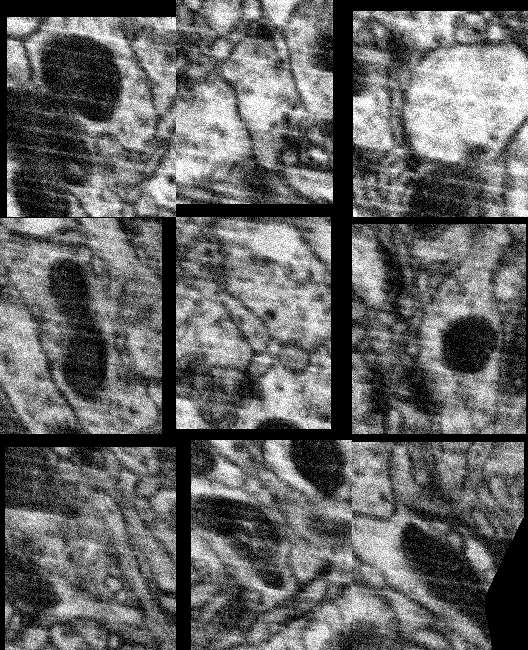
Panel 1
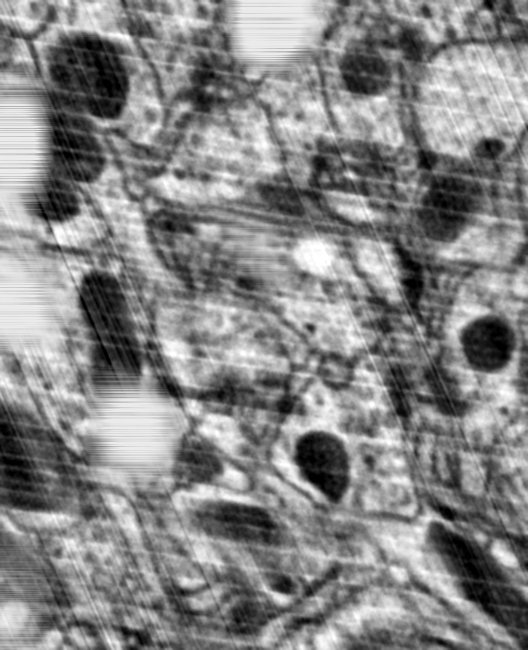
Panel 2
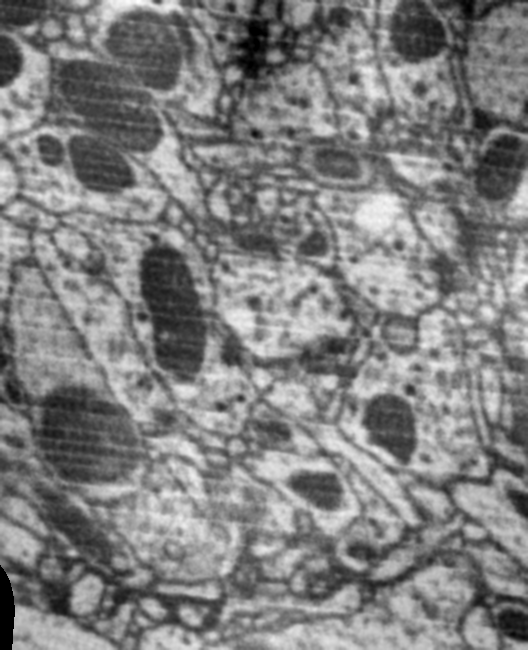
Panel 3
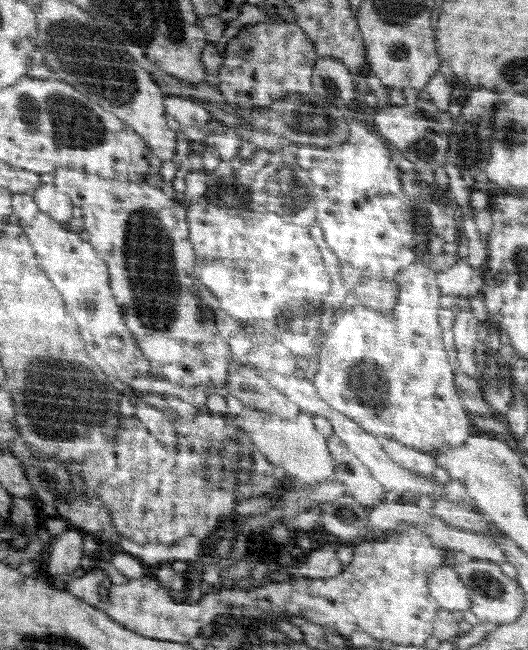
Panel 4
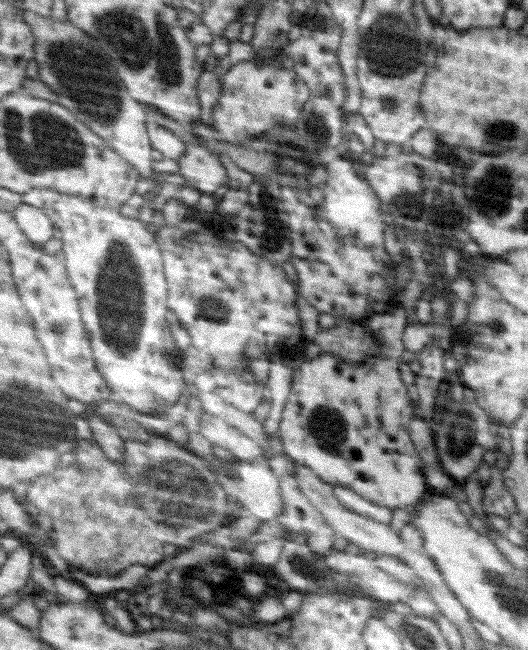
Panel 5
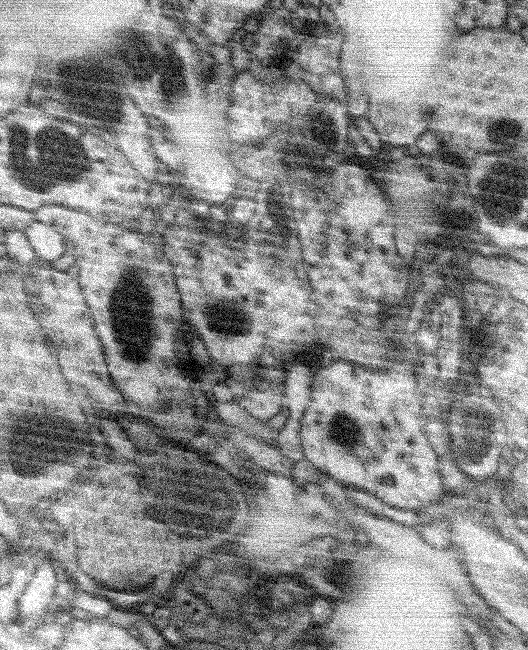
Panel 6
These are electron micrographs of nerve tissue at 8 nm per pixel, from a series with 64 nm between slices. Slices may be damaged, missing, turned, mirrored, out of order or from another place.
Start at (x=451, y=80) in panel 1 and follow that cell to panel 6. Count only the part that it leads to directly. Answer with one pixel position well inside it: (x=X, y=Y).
(x=491, y=90)

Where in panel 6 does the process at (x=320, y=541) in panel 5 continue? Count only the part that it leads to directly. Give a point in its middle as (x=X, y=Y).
(x=314, y=517)

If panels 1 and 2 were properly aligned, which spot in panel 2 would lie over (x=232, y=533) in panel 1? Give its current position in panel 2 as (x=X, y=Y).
(x=239, y=537)

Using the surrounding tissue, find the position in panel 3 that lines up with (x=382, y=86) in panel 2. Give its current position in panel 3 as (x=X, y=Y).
(x=435, y=47)

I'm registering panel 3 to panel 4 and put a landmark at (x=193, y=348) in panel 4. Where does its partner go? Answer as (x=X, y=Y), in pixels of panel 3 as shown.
(x=215, y=388)

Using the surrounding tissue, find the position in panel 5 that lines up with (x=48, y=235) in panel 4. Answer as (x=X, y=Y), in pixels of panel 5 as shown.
(x=22, y=254)

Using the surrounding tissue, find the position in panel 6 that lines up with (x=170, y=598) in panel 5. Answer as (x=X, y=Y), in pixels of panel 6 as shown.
(x=195, y=610)

